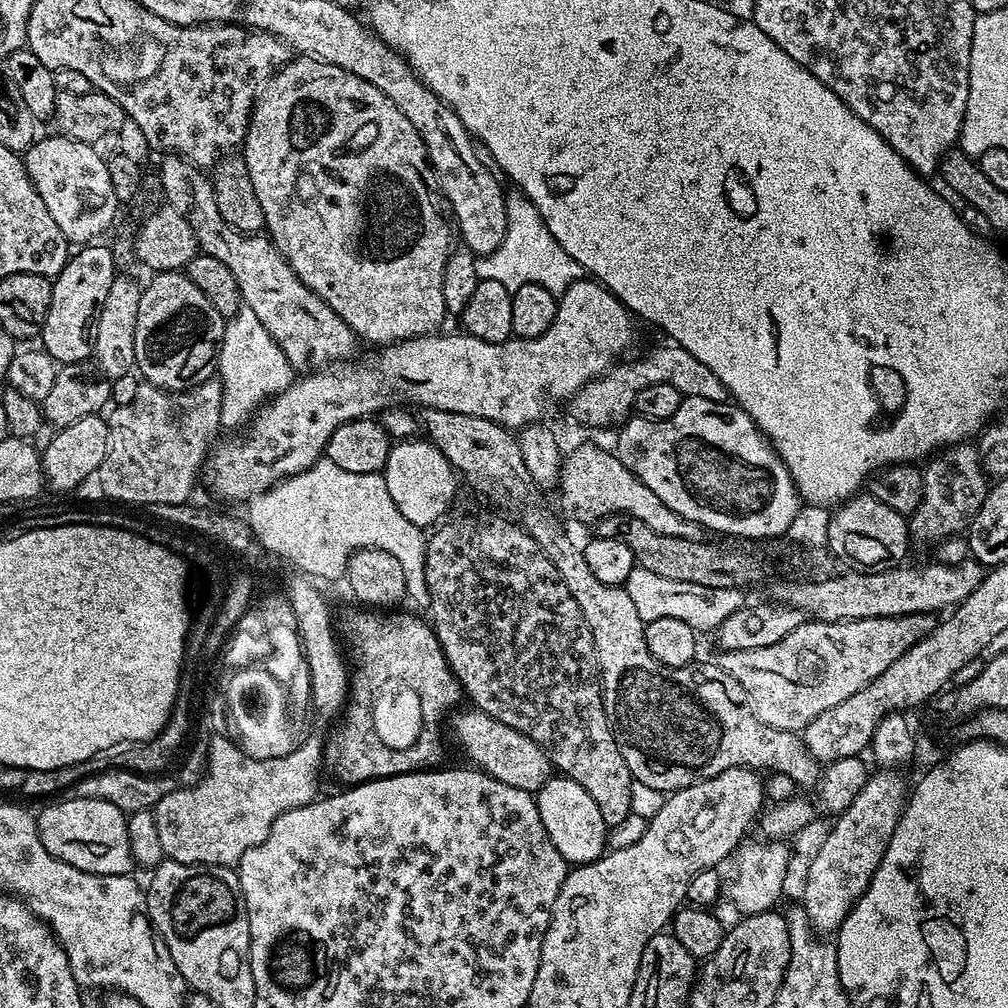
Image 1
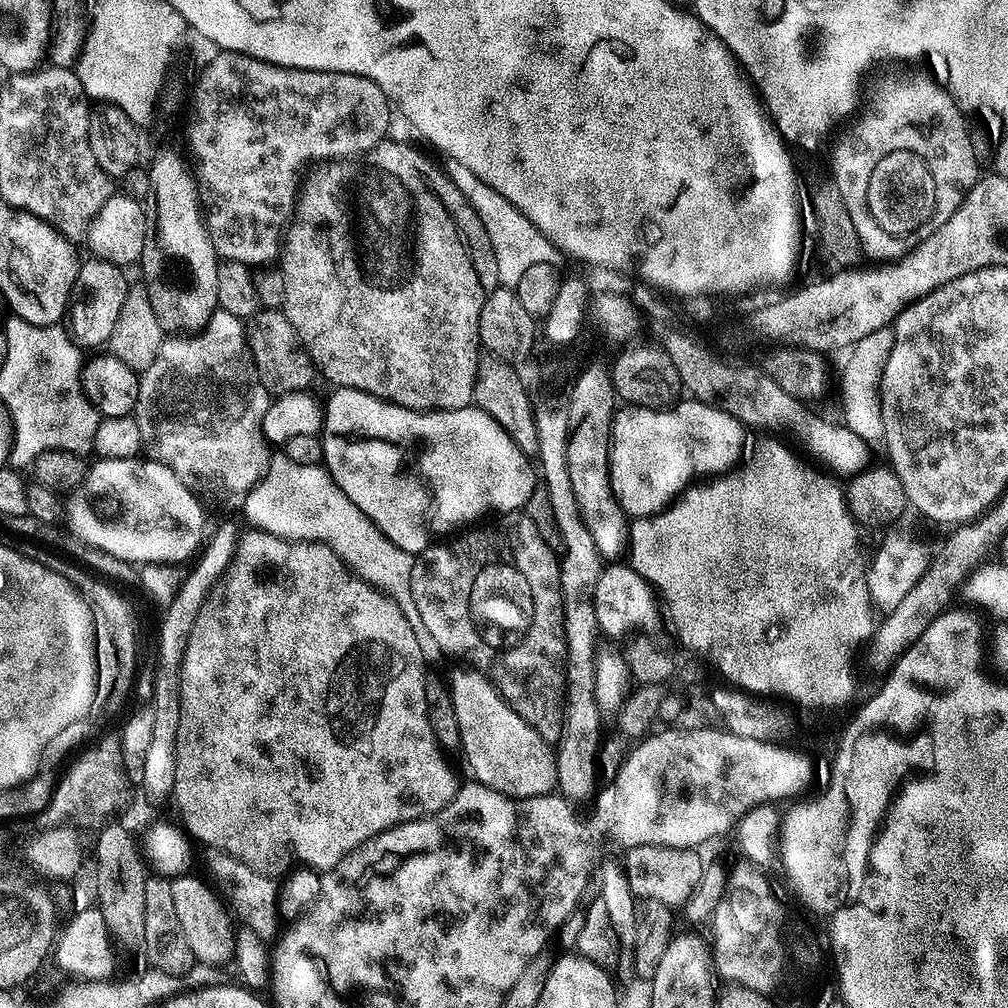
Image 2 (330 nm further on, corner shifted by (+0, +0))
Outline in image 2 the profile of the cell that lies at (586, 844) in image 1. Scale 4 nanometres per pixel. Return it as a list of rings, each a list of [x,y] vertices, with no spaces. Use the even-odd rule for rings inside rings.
[[[475,670],[456,672],[450,679],[450,691],[454,702],[454,714],[458,714],[460,748],[468,759],[468,768],[472,771],[471,779],[478,784],[490,786],[502,794],[517,800],[531,796],[547,796],[556,788],[556,754],[553,745],[543,740],[516,711],[500,697],[500,691],[485,676]]]

